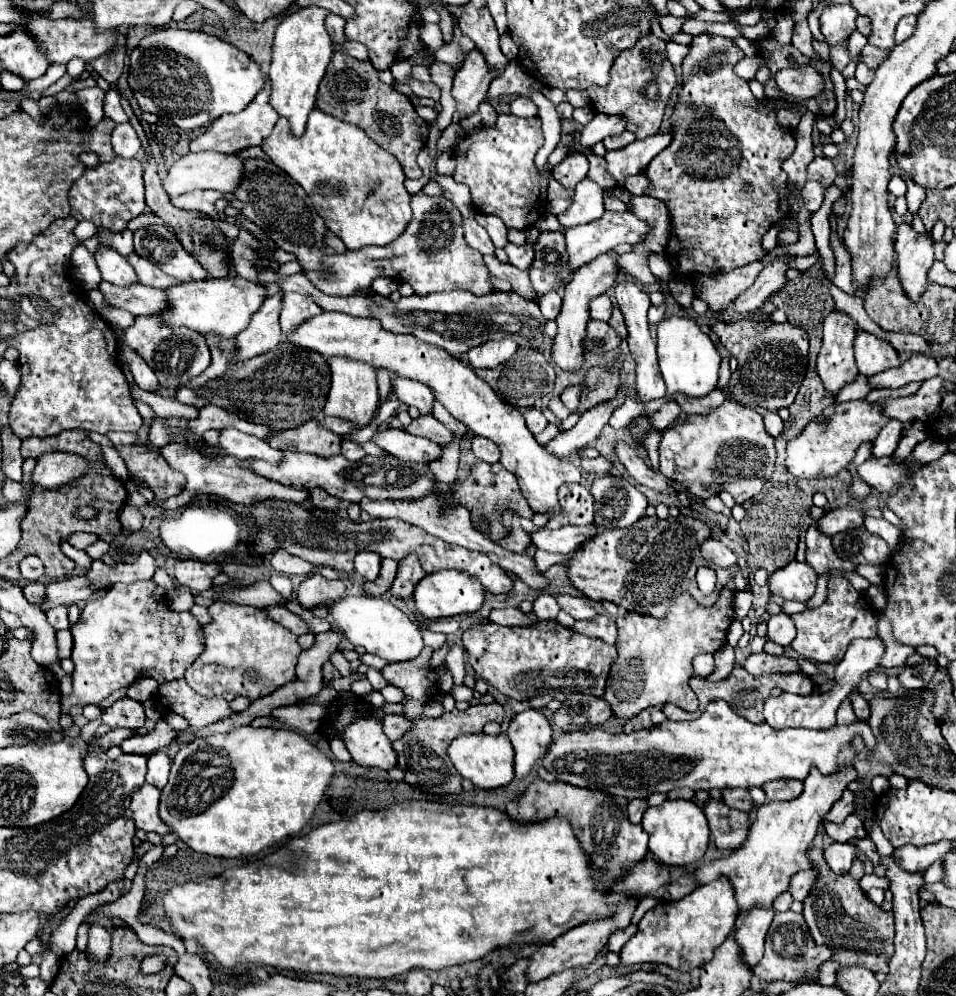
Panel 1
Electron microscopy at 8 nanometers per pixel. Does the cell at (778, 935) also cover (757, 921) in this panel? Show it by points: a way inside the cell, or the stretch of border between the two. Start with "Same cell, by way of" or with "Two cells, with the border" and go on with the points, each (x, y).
Two cells, with the border (752, 969), (758, 964), (758, 961), (761, 961), (761, 958), (763, 957), (765, 938), (767, 932), (769, 931), (771, 922), (775, 917), (776, 912)

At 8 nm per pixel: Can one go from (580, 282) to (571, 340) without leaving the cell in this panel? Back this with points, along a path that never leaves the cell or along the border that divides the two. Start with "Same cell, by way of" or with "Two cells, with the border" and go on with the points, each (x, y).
Same cell, by way of (581, 299)

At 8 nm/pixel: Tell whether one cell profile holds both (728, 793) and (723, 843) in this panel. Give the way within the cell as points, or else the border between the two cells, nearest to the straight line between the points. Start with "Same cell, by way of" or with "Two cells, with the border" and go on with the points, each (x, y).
Two cells, with the border (722, 800), (727, 806), (729, 806), (729, 808), (742, 810), (743, 812), (748, 812), (752, 815)

